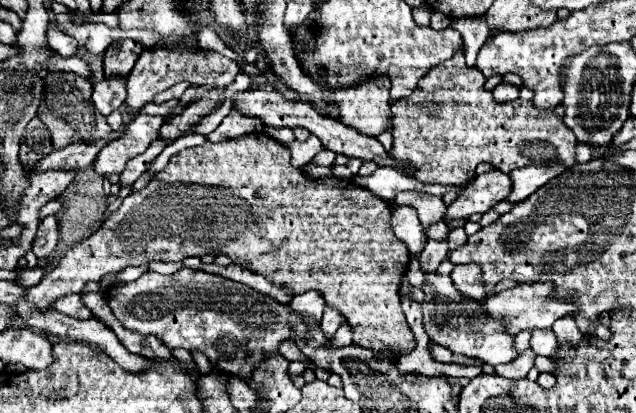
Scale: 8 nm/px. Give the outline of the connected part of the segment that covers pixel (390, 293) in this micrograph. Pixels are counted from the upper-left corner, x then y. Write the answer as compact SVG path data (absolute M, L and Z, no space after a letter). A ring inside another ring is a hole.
M264 132L244 134L218 144L206 142L174 154L168 166L146 188L126 196L122 206L90 238L70 248L38 286L26 290L26 296L32 306L44 310L60 296L82 292L88 280L100 280L104 274L128 266L140 266L150 260L180 262L186 256L226 254L234 264L262 274L272 284L286 286L294 294L318 290L326 304L346 318L354 344L372 350L392 348L406 354L414 350L416 342L400 308L398 288L410 256L406 244L396 238L390 218L392 206L368 188L354 186L336 176L314 180L300 168L294 168L288 148Z

